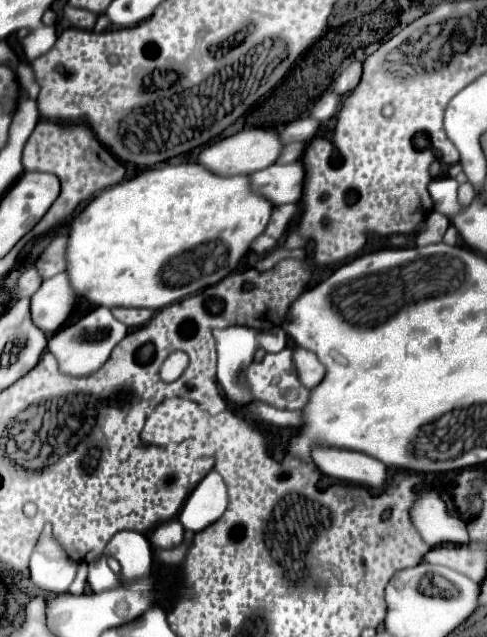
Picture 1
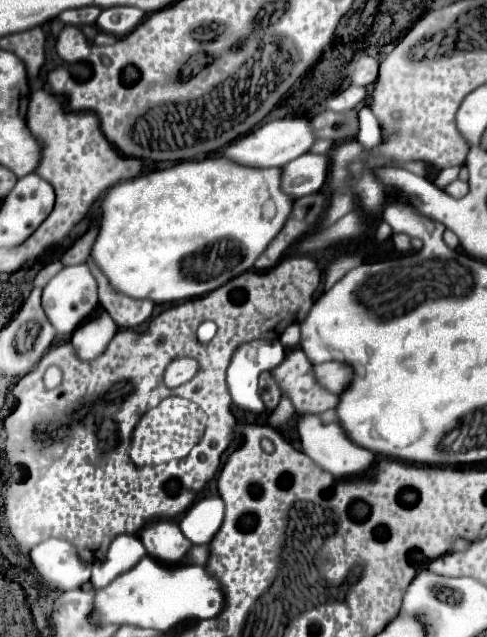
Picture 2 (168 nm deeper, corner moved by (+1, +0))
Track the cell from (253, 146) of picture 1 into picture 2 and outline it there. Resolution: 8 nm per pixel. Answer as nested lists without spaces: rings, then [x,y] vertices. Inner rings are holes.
[[[298,117],[276,119],[258,127],[256,131],[250,131],[234,139],[222,149],[222,155],[226,155],[228,161],[234,161],[244,167],[282,167],[292,159],[300,157],[302,153],[306,153],[312,143],[314,143],[314,133],[308,119],[298,119]]]

